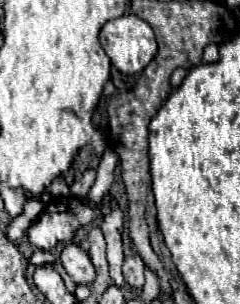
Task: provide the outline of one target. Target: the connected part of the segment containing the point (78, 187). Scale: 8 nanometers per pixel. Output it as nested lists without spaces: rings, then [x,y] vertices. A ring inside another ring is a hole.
[[[83,173],[83,177],[73,183],[73,195],[85,197],[87,191],[93,187],[93,183],[95,183],[95,173]]]

